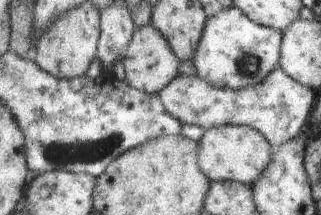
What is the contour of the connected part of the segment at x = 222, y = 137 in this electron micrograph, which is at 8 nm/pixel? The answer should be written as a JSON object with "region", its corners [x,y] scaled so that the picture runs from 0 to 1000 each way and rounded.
{"region":[[[692,581],[692,591],[648,600],[626,665],[623,767],[660,847],[741,842],[779,865],[798,860],[798,842],[810,842],[810,823],[841,777],[847,730],[860,712],[854,702],[860,684],[822,619],[754,581]]]}

